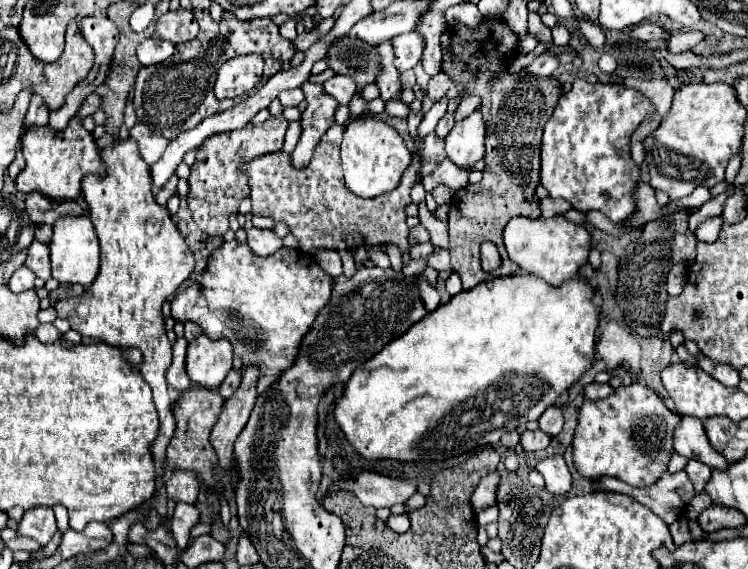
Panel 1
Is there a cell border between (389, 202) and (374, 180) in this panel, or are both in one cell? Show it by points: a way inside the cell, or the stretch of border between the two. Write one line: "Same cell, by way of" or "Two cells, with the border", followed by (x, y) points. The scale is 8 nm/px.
Two cells, with the border (345, 126), (343, 141), (340, 147), (341, 170), (343, 171), (346, 187), (360, 197), (374, 198), (396, 189), (404, 171), (410, 166), (411, 152)

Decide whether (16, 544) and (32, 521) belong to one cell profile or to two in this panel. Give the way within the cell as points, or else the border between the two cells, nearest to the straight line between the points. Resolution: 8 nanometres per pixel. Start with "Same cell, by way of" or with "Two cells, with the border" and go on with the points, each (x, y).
Two cells, with the border (18, 536), (31, 537), (32, 539), (34, 539), (34, 541), (39, 542), (41, 546)

